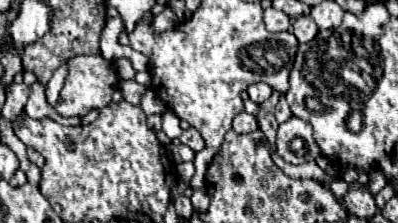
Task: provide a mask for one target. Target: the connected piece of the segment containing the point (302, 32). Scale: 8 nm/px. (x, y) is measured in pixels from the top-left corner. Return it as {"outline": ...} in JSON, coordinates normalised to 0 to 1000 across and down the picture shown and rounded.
{"outline":[[[749,76],[734,121],[739,121],[739,157],[754,193],[774,193],[799,157],[799,121],[789,112],[784,76]]]}

